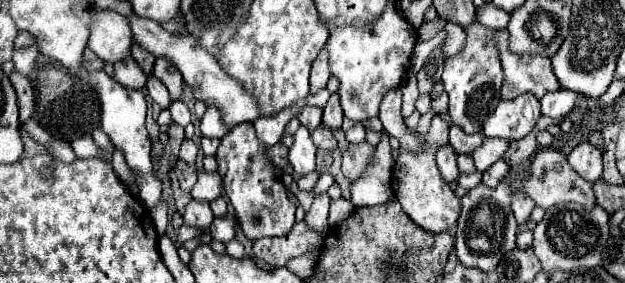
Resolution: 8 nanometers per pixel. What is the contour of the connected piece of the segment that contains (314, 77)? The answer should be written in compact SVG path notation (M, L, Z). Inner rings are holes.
M320 50L316 60L312 62L312 74L310 74L310 92L316 94L326 86L330 78L330 68L328 68L328 52Z

